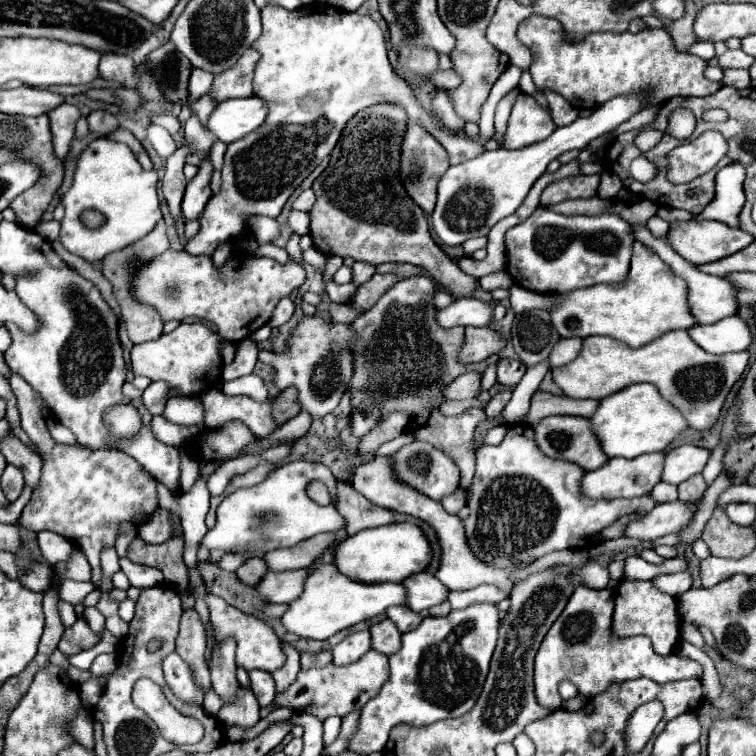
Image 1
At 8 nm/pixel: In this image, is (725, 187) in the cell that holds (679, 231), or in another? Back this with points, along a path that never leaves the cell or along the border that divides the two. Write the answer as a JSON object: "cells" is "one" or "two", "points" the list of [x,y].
{"cells":"two","points":[[693,220],[700,222],[700,220],[710,219],[716,220],[717,222],[723,222],[724,224],[727,224],[731,227],[741,227]]}

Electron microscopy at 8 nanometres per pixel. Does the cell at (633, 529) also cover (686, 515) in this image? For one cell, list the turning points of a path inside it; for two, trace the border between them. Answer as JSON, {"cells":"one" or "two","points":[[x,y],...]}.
{"cells":"one","points":[[650,529]]}

